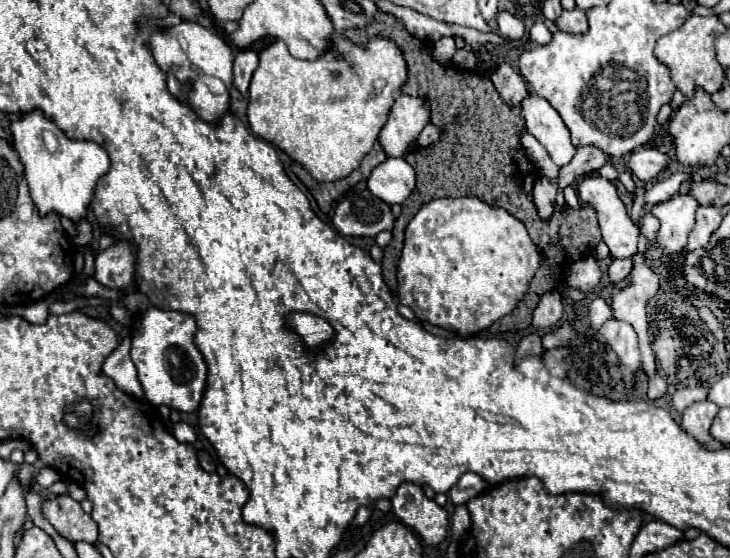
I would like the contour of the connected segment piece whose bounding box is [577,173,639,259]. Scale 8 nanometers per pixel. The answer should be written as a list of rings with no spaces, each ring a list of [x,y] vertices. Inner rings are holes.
[[[587,175],[583,179],[579,179],[577,183],[577,191],[579,191],[579,197],[583,203],[591,205],[595,211],[597,211],[597,221],[599,221],[599,229],[601,229],[601,235],[603,235],[603,241],[605,245],[609,247],[611,255],[615,259],[625,259],[625,257],[631,257],[635,255],[637,251],[637,241],[639,241],[639,229],[633,225],[633,221],[629,219],[627,211],[625,211],[625,205],[623,201],[619,199],[617,195],[617,187],[603,179],[601,175]]]

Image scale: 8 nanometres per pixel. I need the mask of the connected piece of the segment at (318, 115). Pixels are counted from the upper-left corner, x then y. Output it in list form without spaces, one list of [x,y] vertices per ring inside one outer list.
[[[335,33],[335,37],[341,37],[337,39],[331,49],[327,49],[319,59],[315,61],[305,61],[305,59],[295,59],[289,55],[287,51],[287,45],[283,41],[275,41],[273,45],[269,45],[258,53],[259,64],[253,77],[251,79],[251,85],[249,85],[249,107],[247,107],[247,119],[250,130],[255,134],[259,135],[261,139],[265,139],[267,143],[275,145],[277,149],[285,151],[293,161],[301,163],[317,181],[337,181],[337,179],[343,179],[347,177],[351,171],[355,171],[359,165],[361,165],[361,159],[371,151],[381,127],[385,125],[387,117],[389,117],[389,111],[393,107],[393,93],[399,91],[405,81],[407,81],[407,63],[405,63],[405,57],[401,53],[401,49],[395,45],[395,41],[391,41],[389,37],[383,37],[383,35],[373,35],[367,39],[365,45],[357,45],[353,43],[351,39],[347,39],[343,33]]]

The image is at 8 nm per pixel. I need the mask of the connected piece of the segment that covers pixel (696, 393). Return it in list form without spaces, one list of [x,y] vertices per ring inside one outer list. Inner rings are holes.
[[[687,387],[687,389],[679,389],[673,393],[673,405],[679,413],[683,413],[691,403],[695,401],[703,401],[707,399],[707,393],[709,393],[709,387]]]

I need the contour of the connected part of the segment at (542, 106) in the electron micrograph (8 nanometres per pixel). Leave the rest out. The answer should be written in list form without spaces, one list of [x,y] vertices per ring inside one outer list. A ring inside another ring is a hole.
[[[529,91],[529,95],[521,101],[521,115],[525,119],[527,131],[547,149],[553,163],[563,167],[573,159],[575,147],[571,145],[569,131],[561,115],[547,99],[535,91]]]

